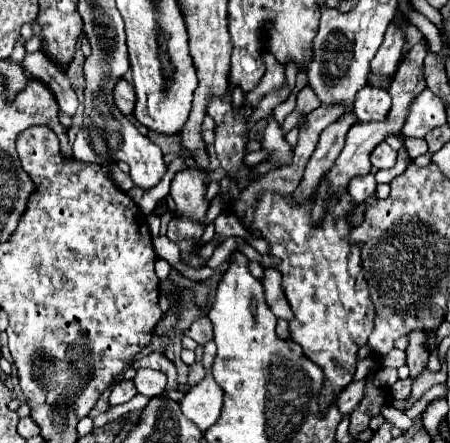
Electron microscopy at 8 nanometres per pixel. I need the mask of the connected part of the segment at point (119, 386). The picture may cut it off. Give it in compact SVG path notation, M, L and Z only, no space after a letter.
M121 380L113 386L111 390L111 396L109 396L109 404L117 406L117 404L125 404L129 402L133 396L137 394L137 388L133 384L133 380Z

